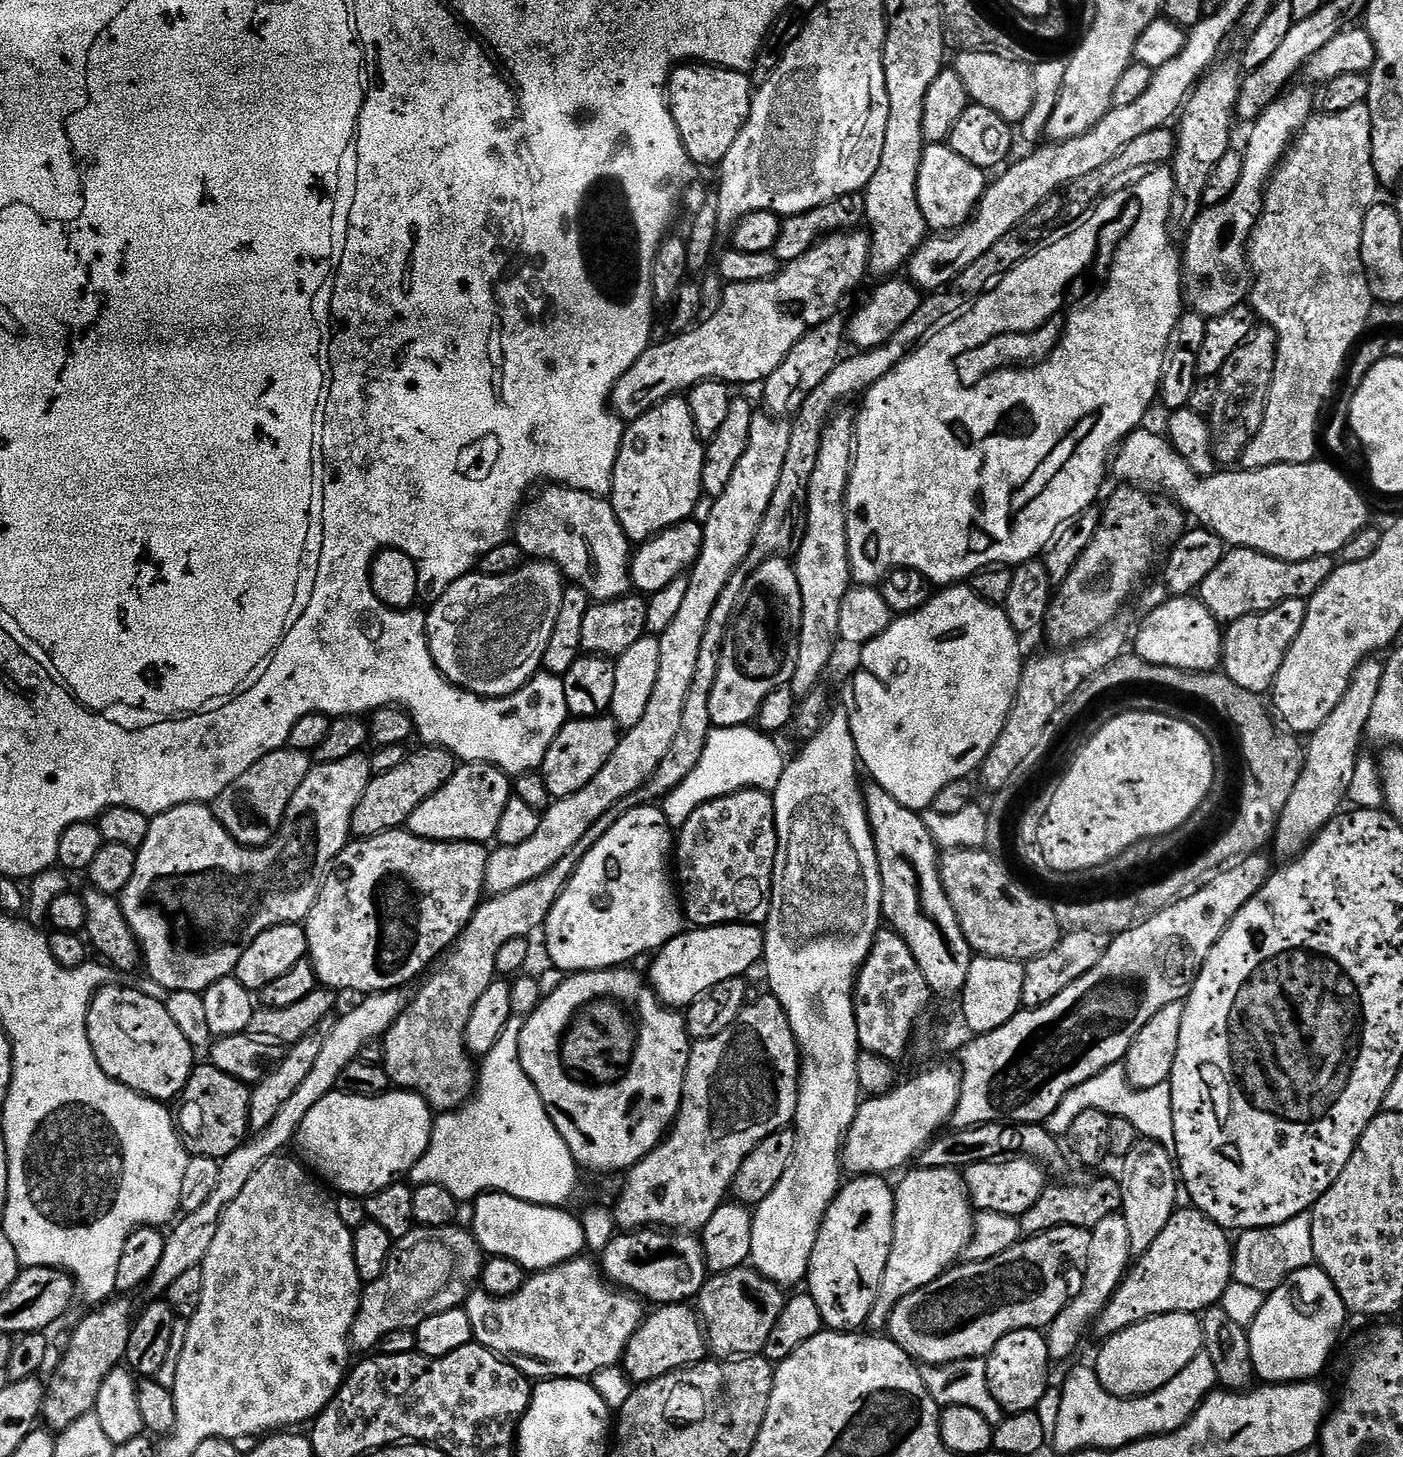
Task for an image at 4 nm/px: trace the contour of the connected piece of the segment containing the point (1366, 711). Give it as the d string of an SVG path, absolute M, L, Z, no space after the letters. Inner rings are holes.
M1380 658L1364 660L1352 675L1352 681L1346 690L1346 694L1342 694L1342 702L1338 702L1338 706L1334 706L1334 710L1330 710L1330 718L1326 718L1326 722L1322 722L1322 726L1318 726L1318 730L1311 733L1309 740L1312 741L1306 744L1304 769L1298 778L1298 786L1294 786L1294 794L1290 794L1290 802L1286 802L1286 810L1282 810L1280 821L1276 823L1274 845L1276 844L1278 855L1288 856L1284 858L1299 857L1304 849L1312 843L1315 836L1345 807L1350 782L1354 782L1354 770L1358 766L1362 755L1360 743L1365 743L1366 740L1368 723L1370 722L1370 710L1374 710L1378 690L1382 687L1384 666L1385 661L1380 660Z

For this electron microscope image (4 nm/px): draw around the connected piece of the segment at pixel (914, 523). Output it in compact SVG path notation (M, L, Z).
M1171 167L1153 168L1142 178L1142 182L1134 182L1126 186L1126 190L1118 190L1118 194L1110 194L1106 199L1100 201L1092 209L1090 215L1081 224L1074 234L1062 238L1054 246L1046 246L1038 250L1030 258L1016 267L1012 272L1007 272L997 283L996 289L988 292L981 300L972 305L967 312L963 313L957 320L947 324L940 332L933 332L932 337L926 343L921 344L916 351L908 355L903 362L890 374L886 374L874 387L863 393L864 405L860 413L854 416L854 451L852 453L852 473L848 476L848 493L844 499L844 509L848 515L846 530L848 531L848 561L852 567L852 578L860 586L876 586L892 571L893 568L913 568L918 570L926 579L931 580L936 586L952 586L957 582L967 581L975 572L981 572L983 568L994 568L997 566L1015 566L1025 564L1027 560L1037 559L1047 549L1048 545L1056 539L1056 533L1064 525L1069 524L1079 512L1085 512L1087 508L1097 503L1096 495L1104 484L1104 472L1106 476L1106 465L1113 455L1114 449L1120 441L1126 439L1137 428L1145 423L1144 415L1148 412L1152 400L1157 399L1160 390L1160 376L1164 373L1164 357L1168 350L1168 342L1172 338L1172 332L1176 329L1182 313L1186 308L1186 296L1180 293L1180 268L1182 272L1182 256L1172 245L1173 233L1170 231L1170 217L1172 214L1172 199L1176 193L1174 178Z

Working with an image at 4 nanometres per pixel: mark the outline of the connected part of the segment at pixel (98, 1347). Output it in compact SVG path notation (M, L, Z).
M113 1298L97 1307L89 1316L80 1320L80 1325L72 1332L68 1340L68 1349L60 1360L60 1365L52 1372L52 1377L47 1377L46 1391L44 1393L44 1410L42 1420L53 1433L59 1434L74 1426L78 1418L86 1418L93 1415L98 1402L98 1390L102 1390L102 1382L106 1374L110 1374L115 1368L125 1363L128 1354L128 1343L132 1333L133 1323L138 1315L138 1308L131 1304L128 1298Z

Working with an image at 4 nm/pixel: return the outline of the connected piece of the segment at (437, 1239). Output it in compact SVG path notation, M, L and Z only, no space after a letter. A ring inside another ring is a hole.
M417 1226L410 1234L395 1241L392 1256L388 1259L382 1278L363 1289L360 1297L360 1309L352 1327L353 1349L360 1354L368 1354L379 1349L380 1342L386 1334L394 1330L415 1330L426 1318L442 1314L446 1310L461 1307L467 1301L468 1293L473 1291L479 1281L486 1263L486 1253L467 1227L449 1226L446 1228L426 1228Z

